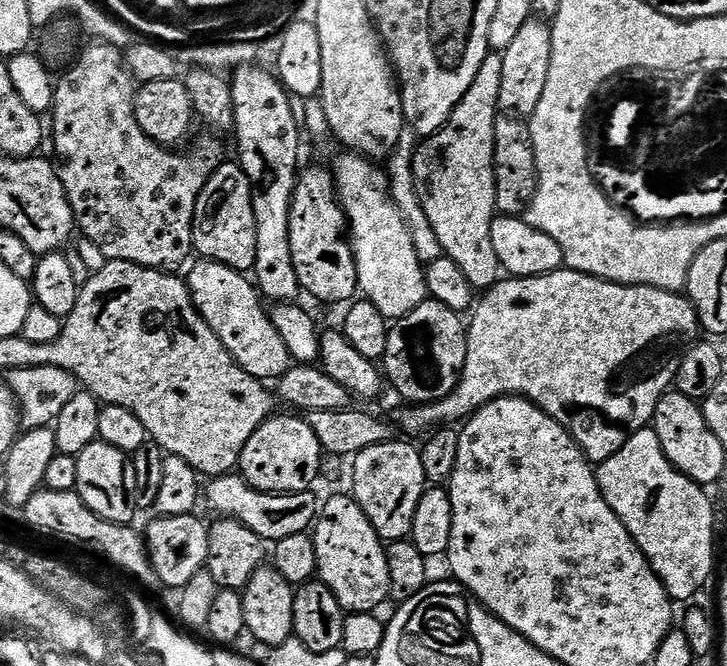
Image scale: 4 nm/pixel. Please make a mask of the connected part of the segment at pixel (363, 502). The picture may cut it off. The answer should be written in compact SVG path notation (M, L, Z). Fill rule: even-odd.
M395 438L385 444L371 445L356 454L350 464L350 495L358 502L366 518L370 518L370 526L374 526L380 539L385 542L407 540L411 537L418 502L422 502L424 489L429 487L426 470L422 470L420 448L412 444L415 443Z

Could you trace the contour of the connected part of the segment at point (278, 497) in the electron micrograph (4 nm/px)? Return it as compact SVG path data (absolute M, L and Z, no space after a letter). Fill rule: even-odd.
M229 474L209 479L206 484L206 504L213 508L220 518L231 518L242 522L254 534L261 536L266 542L275 542L282 538L290 538L290 534L308 532L315 525L322 507L316 501L315 491L306 492L257 492L251 488L243 476Z

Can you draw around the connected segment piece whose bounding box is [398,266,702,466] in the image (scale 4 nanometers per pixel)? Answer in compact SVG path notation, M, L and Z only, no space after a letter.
M567 266L559 268L557 272L551 272L545 276L517 276L504 278L483 293L478 303L471 309L466 327L468 329L468 345L466 346L466 366L462 370L462 378L458 386L446 398L442 398L433 404L413 404L404 406L400 412L400 424L398 428L405 437L423 437L426 433L459 425L461 422L473 416L478 409L486 406L492 400L500 396L522 396L532 404L538 405L550 418L554 418L576 440L576 445L584 451L585 456L593 465L599 466L609 460L618 450L622 450L624 443L631 438L634 432L649 427L652 415L658 406L658 402L673 387L676 372L680 369L682 358L688 353L688 349L697 343L702 329L700 319L696 316L694 306L688 301L687 295L680 292L667 292L661 288L651 288L641 284L615 284L609 280L603 280L590 274L575 272Z

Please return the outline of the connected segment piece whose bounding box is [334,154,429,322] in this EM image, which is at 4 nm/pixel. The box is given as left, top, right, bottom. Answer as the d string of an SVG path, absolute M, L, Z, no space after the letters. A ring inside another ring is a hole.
M359 154L344 155L348 156L336 160L334 183L350 229L358 288L363 299L378 306L389 322L395 322L429 299L426 268L415 253L408 222L389 195L389 177L385 169L373 166Z

